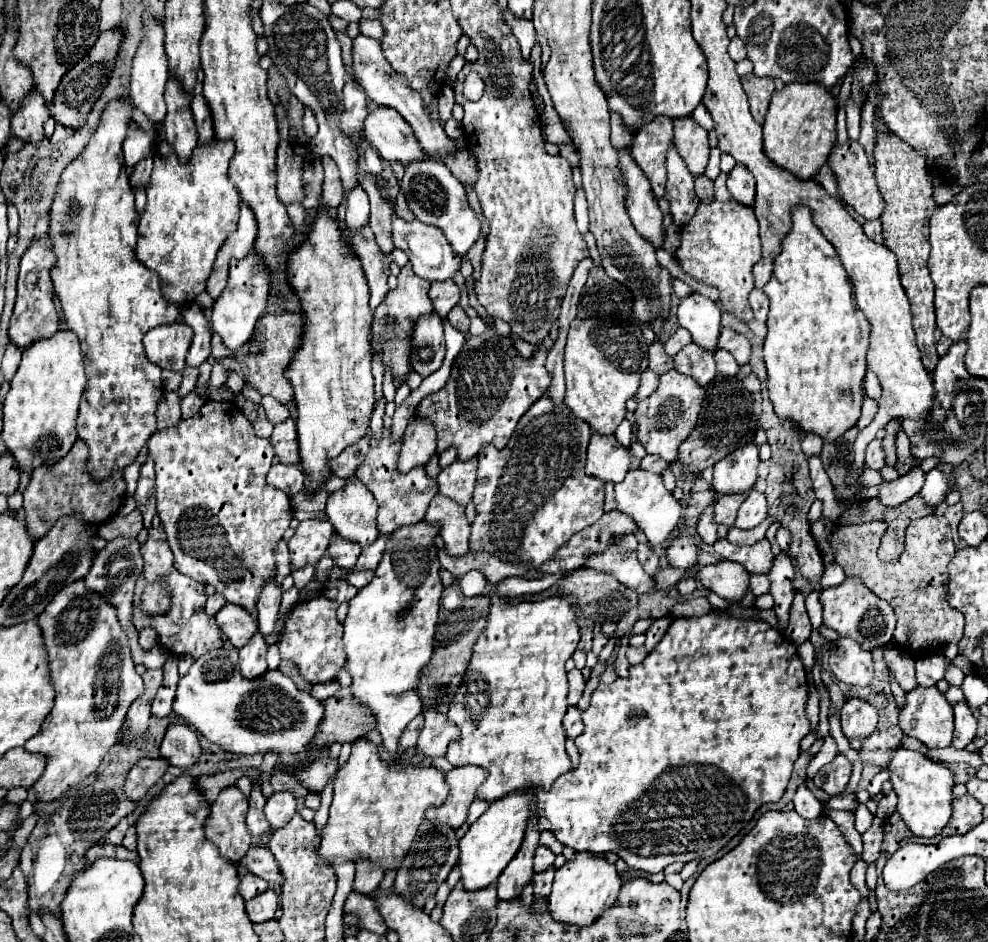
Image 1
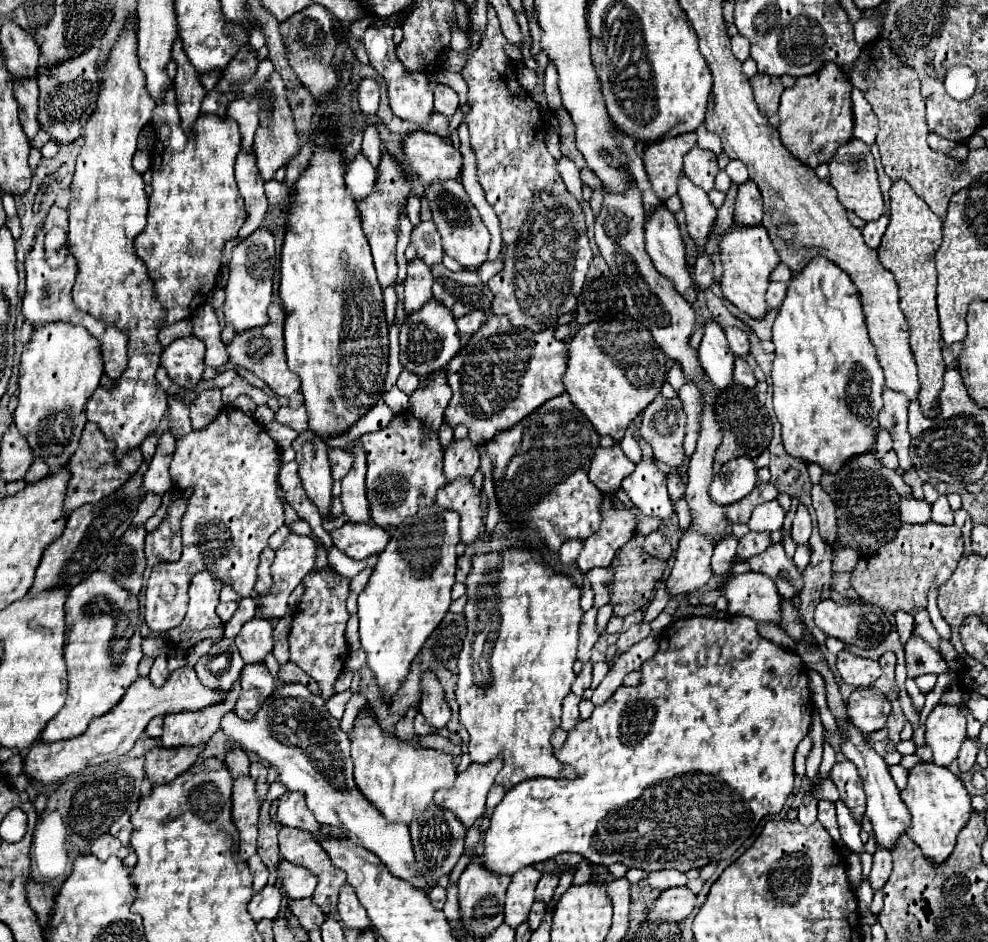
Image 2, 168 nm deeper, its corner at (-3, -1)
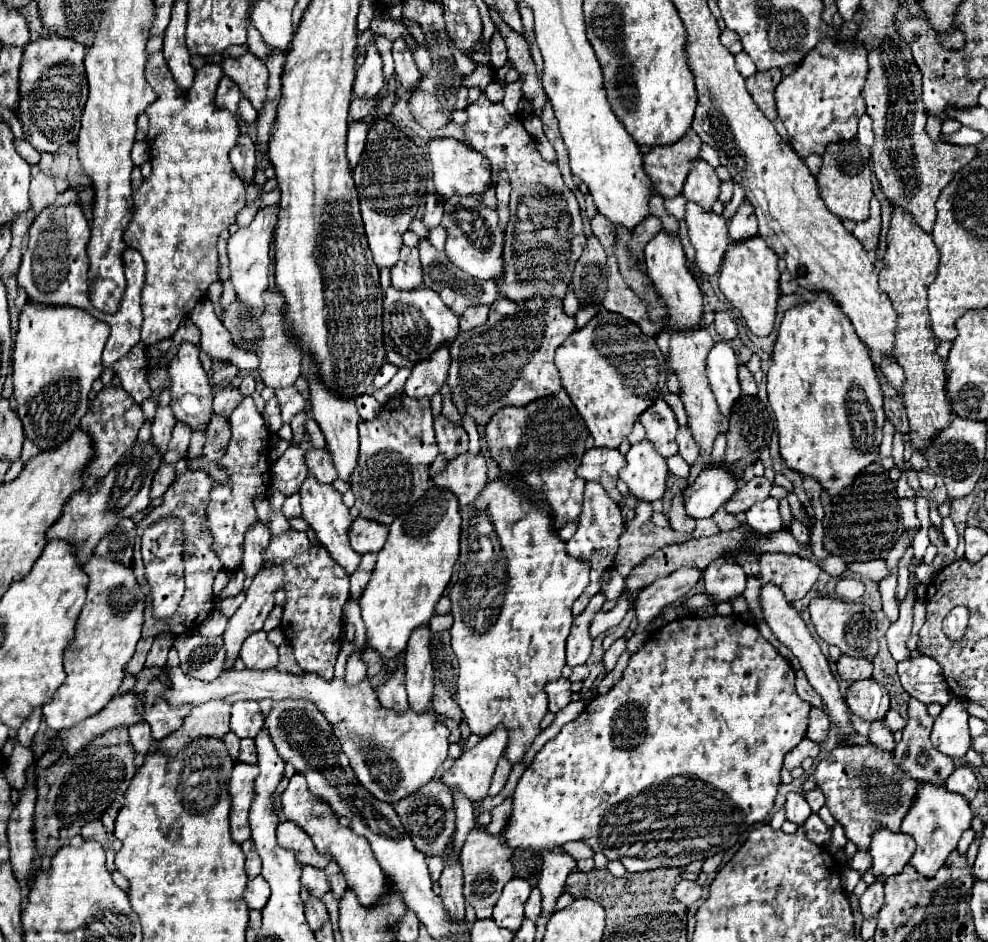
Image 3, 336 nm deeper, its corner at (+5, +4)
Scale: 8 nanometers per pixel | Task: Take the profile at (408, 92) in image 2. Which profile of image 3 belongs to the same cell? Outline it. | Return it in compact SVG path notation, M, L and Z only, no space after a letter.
M397 38L393 44L393 58L395 58L395 74L399 76L399 82L405 90L411 90L413 84L417 84L417 80L421 78L421 72L417 70L415 62L413 62L413 54L407 48L403 38Z

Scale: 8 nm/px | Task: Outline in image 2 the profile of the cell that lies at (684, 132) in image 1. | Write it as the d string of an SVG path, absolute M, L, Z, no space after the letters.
M693 147L683 159L683 173L701 189L711 191L717 175L717 155L713 151Z

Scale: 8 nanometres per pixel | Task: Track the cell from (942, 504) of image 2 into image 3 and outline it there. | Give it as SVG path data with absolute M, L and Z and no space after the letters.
M947 516L947 518L943 518L943 536L945 536L945 540L947 540L947 544L955 550L957 548L957 542L959 542L959 536L957 536L957 530L955 530L955 524L953 524L953 520Z

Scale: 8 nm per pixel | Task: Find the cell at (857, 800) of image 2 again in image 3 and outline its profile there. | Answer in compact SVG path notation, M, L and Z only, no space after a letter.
M837 746L833 748L813 770L813 774L803 782L803 796L811 790L819 788L825 796L825 804L829 808L829 812L833 814L833 818L837 820L837 824L843 826L847 840L851 840L857 850L869 852L871 846L871 836L873 832L877 832L879 828L887 828L891 832L899 832L901 828L901 820L905 818L905 814L909 812L909 808L913 806L913 800L917 796L917 780L913 780L911 776L907 776L895 762L893 752L877 748L877 746Z

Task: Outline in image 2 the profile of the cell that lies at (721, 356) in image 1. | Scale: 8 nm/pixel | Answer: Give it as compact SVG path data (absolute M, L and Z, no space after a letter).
M737 357L735 359L735 367L733 367L733 379L735 383L741 383L741 385L747 385L747 387L755 387L757 381L753 377L753 371L751 367L745 363L745 359Z

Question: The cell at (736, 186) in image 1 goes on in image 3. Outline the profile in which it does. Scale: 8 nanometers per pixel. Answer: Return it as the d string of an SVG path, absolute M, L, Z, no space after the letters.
M741 204L737 214L731 218L729 222L729 236L735 242L743 242L749 240L753 236L757 236L757 218L753 208L749 208L749 204Z

